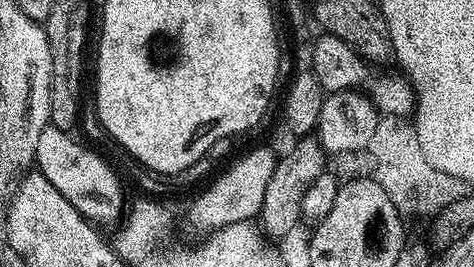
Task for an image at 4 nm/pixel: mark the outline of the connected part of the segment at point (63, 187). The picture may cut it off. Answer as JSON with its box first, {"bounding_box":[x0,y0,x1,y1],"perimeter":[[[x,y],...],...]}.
{"bounding_box":[35,124,124,224],"perimeter":[[[50,124],[43,129],[35,153],[38,173],[44,174],[57,188],[57,192],[61,192],[61,196],[65,196],[65,200],[69,200],[69,204],[73,204],[73,208],[77,208],[77,212],[81,212],[84,218],[95,224],[118,223],[124,213],[123,186],[114,168],[101,155],[86,150],[71,137],[68,131],[59,130]]]}

